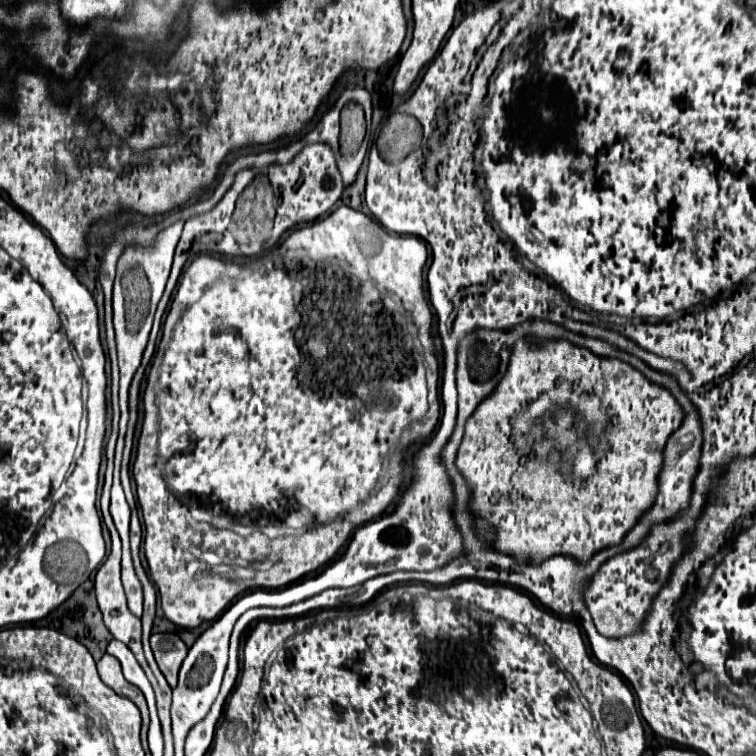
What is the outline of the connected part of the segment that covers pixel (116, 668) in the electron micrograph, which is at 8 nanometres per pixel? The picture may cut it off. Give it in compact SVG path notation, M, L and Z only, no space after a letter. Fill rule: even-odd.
M104 654L98 662L98 674L104 684L108 684L116 694L130 698L142 712L142 740L146 740L146 730L148 730L148 708L146 708L146 698L140 692L140 688L132 686L120 670L120 662L112 658L110 654Z

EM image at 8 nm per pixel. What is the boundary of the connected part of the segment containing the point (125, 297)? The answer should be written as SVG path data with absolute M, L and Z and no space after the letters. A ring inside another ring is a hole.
M176 222L174 226L166 228L160 232L160 236L156 238L156 244L148 250L142 248L128 248L124 252L124 256L118 262L118 274L116 274L116 282L114 282L114 330L116 330L116 349L120 372L119 380L119 406L120 421L119 433L115 447L113 484L110 496L110 514L116 530L120 532L122 538L122 580L126 582L126 588L138 588L138 578L134 574L132 568L132 558L130 558L130 544L128 544L128 526L130 526L130 506L124 498L124 490L120 481L120 469L122 455L124 449L124 438L128 423L128 388L130 382L140 366L144 348L148 344L148 336L152 330L152 320L154 320L154 312L156 306L162 298L168 274L170 274L170 266L172 266L172 256L174 256L174 248L178 244L178 238L182 234L182 226L184 222Z

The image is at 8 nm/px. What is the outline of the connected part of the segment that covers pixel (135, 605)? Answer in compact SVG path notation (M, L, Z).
M130 590L130 592L126 592L126 600L128 600L130 612L140 618L140 616L142 616L142 592Z

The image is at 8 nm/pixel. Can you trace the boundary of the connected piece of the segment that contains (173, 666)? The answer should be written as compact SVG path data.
M164 632L164 634L152 634L150 646L154 650L156 660L160 662L160 670L166 676L168 684L174 688L178 682L178 670L182 660L188 654L186 644L180 640L176 632Z

